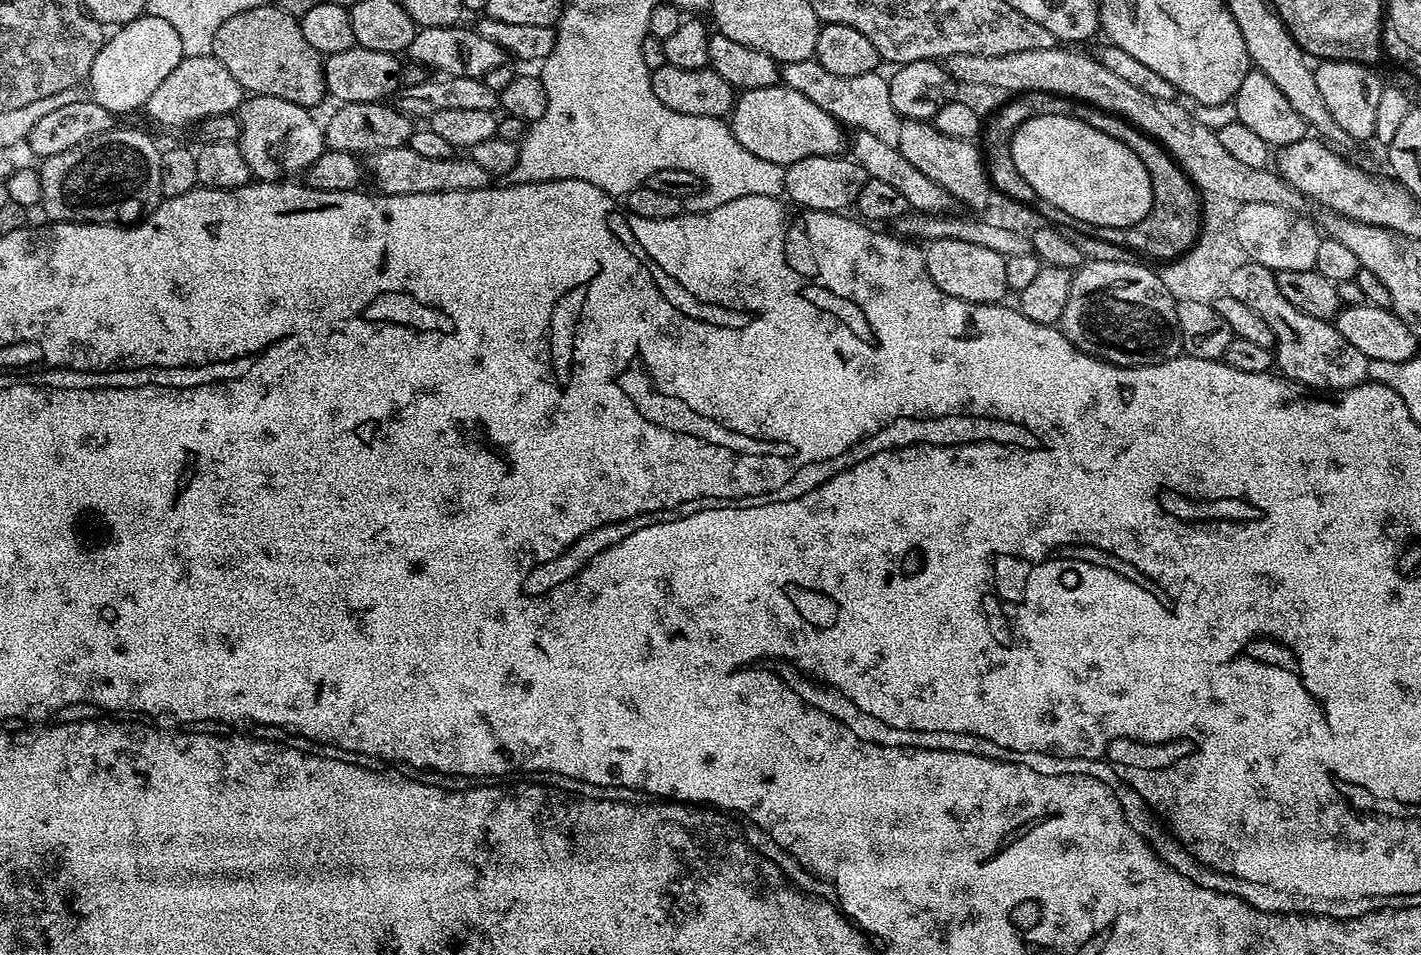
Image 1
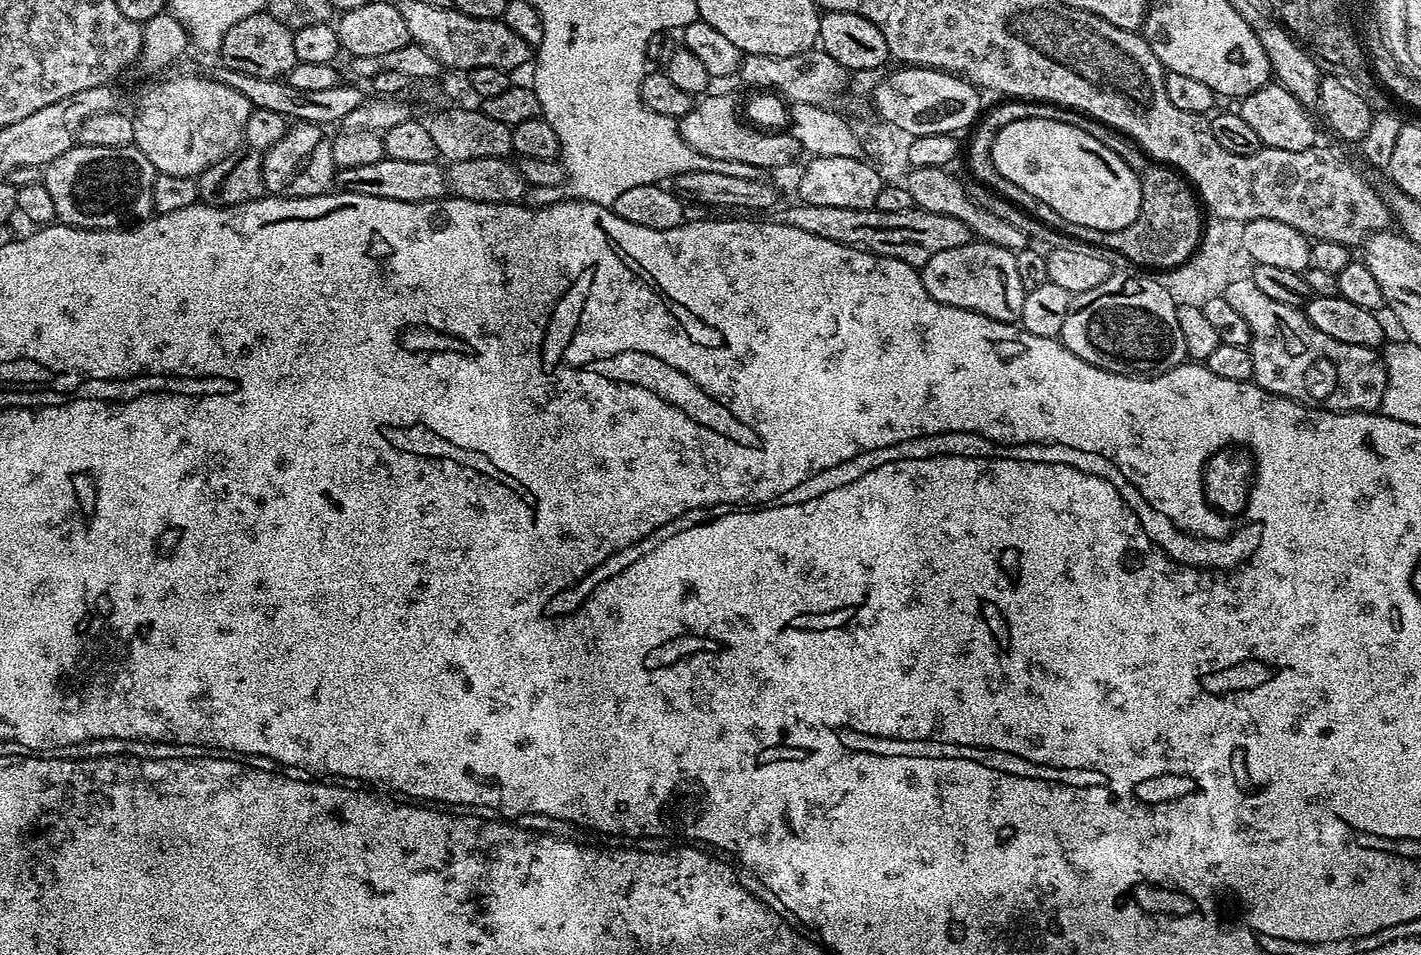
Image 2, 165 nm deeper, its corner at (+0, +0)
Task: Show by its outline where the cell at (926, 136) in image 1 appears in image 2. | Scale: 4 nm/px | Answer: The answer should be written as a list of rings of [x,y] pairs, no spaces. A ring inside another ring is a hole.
[[[912,168],[908,173],[908,189],[913,205],[930,214],[947,214],[950,218],[958,218],[958,222],[966,222],[970,226],[973,237],[981,241],[1002,246],[1011,252],[1019,252],[1021,248],[1029,247],[1028,236],[1016,224],[1011,224],[1004,216],[996,212],[987,212],[979,208],[970,197],[964,193],[964,188],[951,176],[951,171],[942,168]]]

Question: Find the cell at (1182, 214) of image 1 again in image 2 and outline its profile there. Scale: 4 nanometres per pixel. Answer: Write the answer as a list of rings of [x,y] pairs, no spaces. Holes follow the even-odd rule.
[[[1124,132],[1120,133],[1120,138],[1126,138],[1126,142],[1130,146],[1134,146],[1138,156],[1142,158],[1142,164],[1147,164],[1147,166],[1142,166],[1141,171],[1146,174],[1138,174],[1140,189],[1142,194],[1146,194],[1146,202],[1140,203],[1142,214],[1138,214],[1138,222],[1130,224],[1130,230],[1136,228],[1140,222],[1142,222],[1142,226],[1150,226],[1152,236],[1164,240],[1164,250],[1168,252],[1166,256],[1178,256],[1178,250],[1180,250],[1180,252],[1185,252],[1182,254],[1183,260],[1187,260],[1196,251],[1202,235],[1202,219],[1200,220],[1202,204],[1193,185],[1185,180],[1175,168],[1159,162],[1150,162],[1150,158],[1142,150],[1142,146],[1138,146],[1138,142],[1134,138],[1130,138]],[[1170,252],[1174,252],[1174,254],[1170,254]]]

